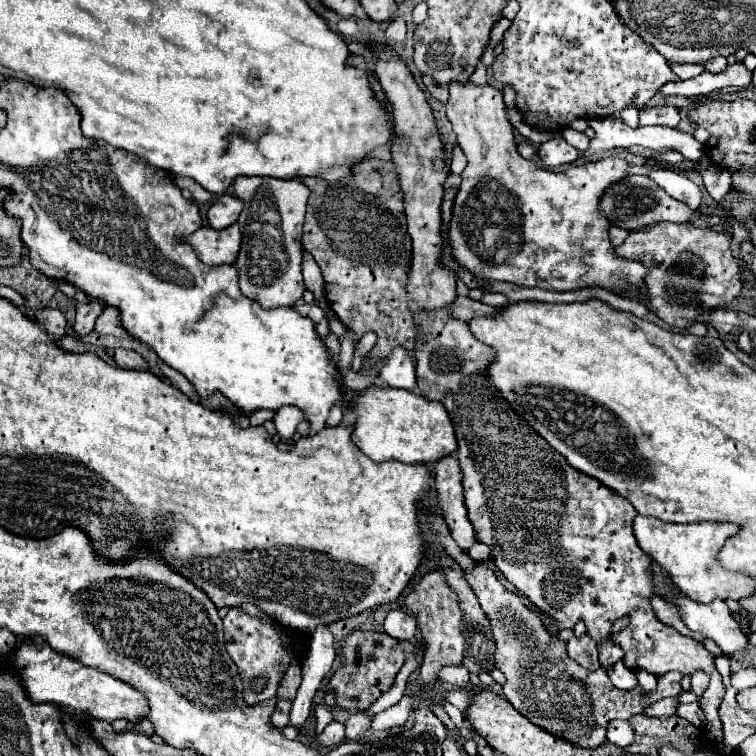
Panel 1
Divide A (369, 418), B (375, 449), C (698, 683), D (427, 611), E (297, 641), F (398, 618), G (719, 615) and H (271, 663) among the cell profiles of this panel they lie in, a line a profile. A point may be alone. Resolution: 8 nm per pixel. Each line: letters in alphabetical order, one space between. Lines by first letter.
A B
C
D
E H
F
G

